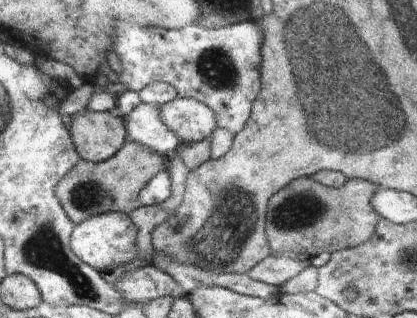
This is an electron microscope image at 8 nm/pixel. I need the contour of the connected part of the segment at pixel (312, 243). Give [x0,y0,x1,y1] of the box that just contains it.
[265,178,381,261]

